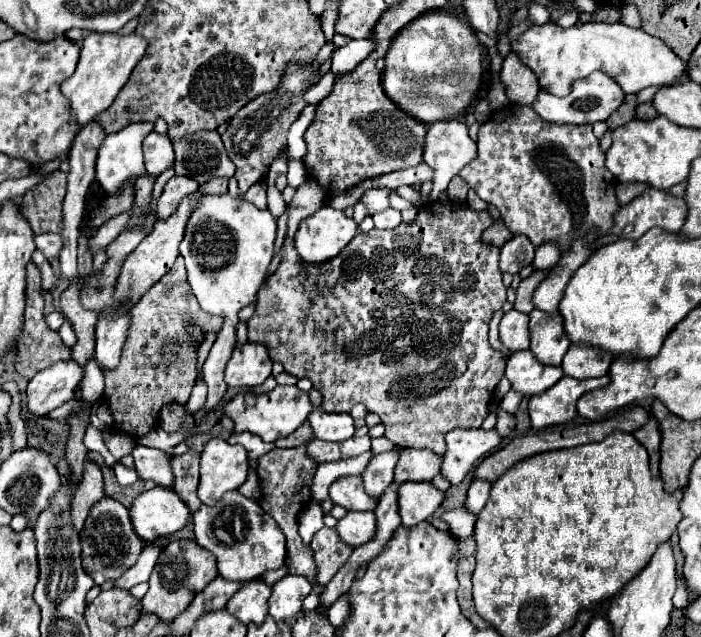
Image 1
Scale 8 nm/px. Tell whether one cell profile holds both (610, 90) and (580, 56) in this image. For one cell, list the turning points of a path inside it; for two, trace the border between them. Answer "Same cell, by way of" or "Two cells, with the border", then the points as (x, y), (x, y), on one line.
Two cells, with the border (563, 97), (568, 94), (571, 84), (577, 78), (589, 77), (596, 71), (601, 71), (611, 76), (621, 86), (621, 90), (626, 95)

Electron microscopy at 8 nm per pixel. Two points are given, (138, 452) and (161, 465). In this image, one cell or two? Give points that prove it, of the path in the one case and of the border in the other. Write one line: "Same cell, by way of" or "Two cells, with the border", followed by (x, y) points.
Same cell, by way of (161, 460)

